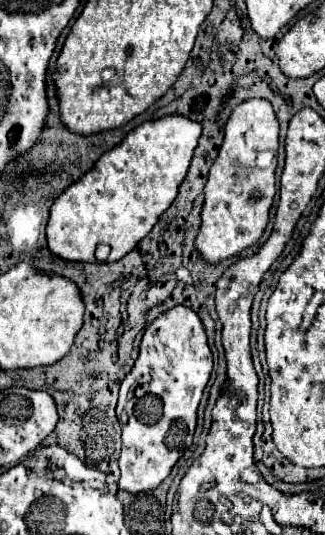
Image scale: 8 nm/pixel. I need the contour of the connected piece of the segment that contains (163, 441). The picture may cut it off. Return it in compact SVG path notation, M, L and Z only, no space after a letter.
M175 305L161 313L147 329L139 345L139 357L131 373L123 379L117 403L117 419L123 429L123 449L119 457L119 489L129 493L143 493L159 487L171 473L185 449L193 445L193 433L197 423L197 407L203 389L213 371L213 355L207 345L207 335L199 315L185 305Z

